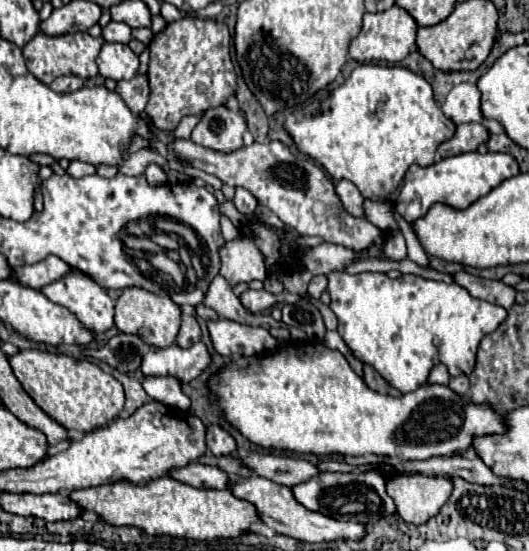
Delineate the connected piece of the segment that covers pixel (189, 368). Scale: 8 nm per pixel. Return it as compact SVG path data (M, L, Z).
M197 342L187 350L173 344L163 350L149 348L141 360L141 372L143 376L173 376L179 382L191 382L209 366L209 362L211 358L203 342Z

